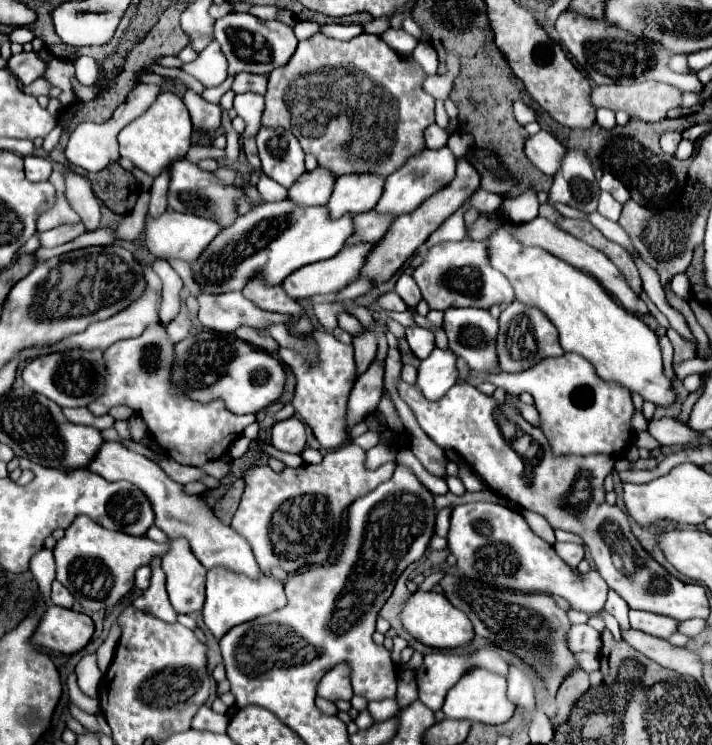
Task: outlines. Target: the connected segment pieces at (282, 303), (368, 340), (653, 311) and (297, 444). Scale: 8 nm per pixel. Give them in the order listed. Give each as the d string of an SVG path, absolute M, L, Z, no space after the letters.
M252 280L246 284L242 294L252 300L258 308L270 310L270 312L288 312L294 316L302 316L302 308L296 300L288 298L282 290L282 286L264 286L260 280Z
M368 330L364 336L354 338L352 344L354 344L356 376L360 376L374 362L374 356L376 356L376 334L372 330Z
M642 290L642 294L640 295L640 297L642 298L642 300L644 300L644 302L646 302L650 314L656 318L658 323L666 329L670 328L670 324L667 318L656 308L656 306L653 305L644 290Z
M288 418L282 422L276 422L270 432L272 446L282 452L300 454L306 444L306 428L298 418Z

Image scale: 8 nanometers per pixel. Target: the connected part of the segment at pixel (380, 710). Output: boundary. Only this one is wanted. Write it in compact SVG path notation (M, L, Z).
M382 700L382 702L368 702L370 716L374 718L374 722L382 722L390 716L394 716L398 712L398 702L396 700Z

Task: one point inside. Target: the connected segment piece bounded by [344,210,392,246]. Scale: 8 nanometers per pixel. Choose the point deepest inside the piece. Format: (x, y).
(368, 227)

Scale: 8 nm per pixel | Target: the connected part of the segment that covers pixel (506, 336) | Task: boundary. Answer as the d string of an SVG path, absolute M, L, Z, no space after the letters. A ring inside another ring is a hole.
M514 300L506 306L506 310L498 318L500 328L496 336L496 354L498 354L498 368L500 372L524 372L544 358L562 356L564 350L558 344L558 332L554 324L538 310L528 304Z

